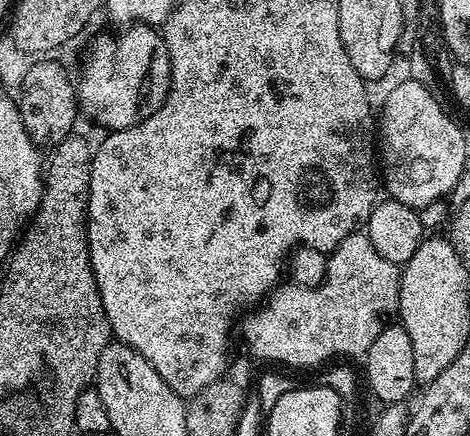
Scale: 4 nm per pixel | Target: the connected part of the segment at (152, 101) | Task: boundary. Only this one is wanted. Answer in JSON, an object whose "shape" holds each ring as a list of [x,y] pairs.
{"shape":[[[132,24],[128,30],[111,48],[104,48],[102,60],[93,66],[82,66],[79,82],[78,78],[78,106],[84,110],[100,126],[105,126],[105,131],[125,130],[142,120],[146,120],[166,100],[166,96],[172,91],[172,69],[170,68],[170,56],[164,43],[163,33],[159,29],[143,24]]]}

